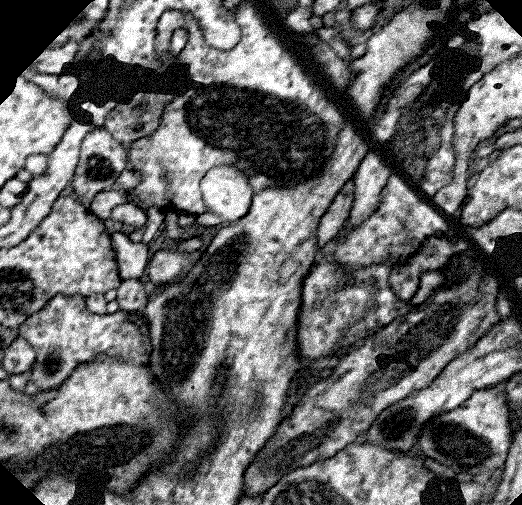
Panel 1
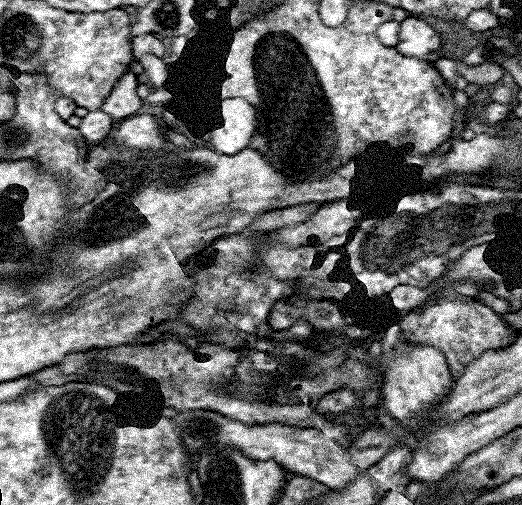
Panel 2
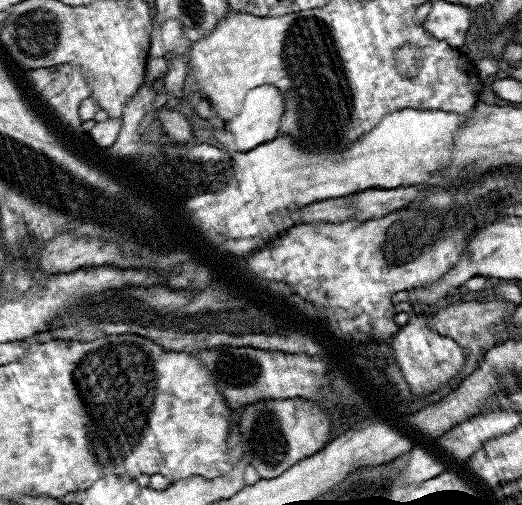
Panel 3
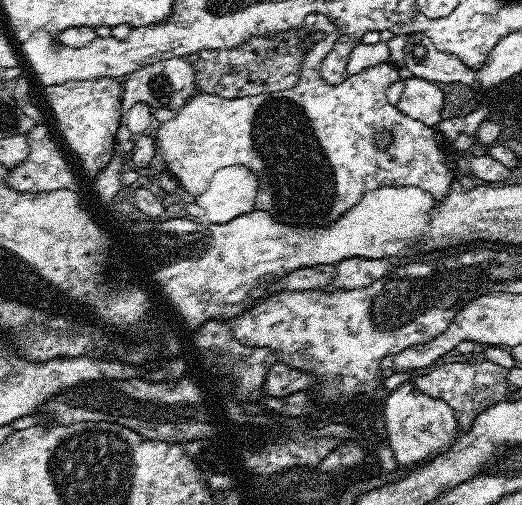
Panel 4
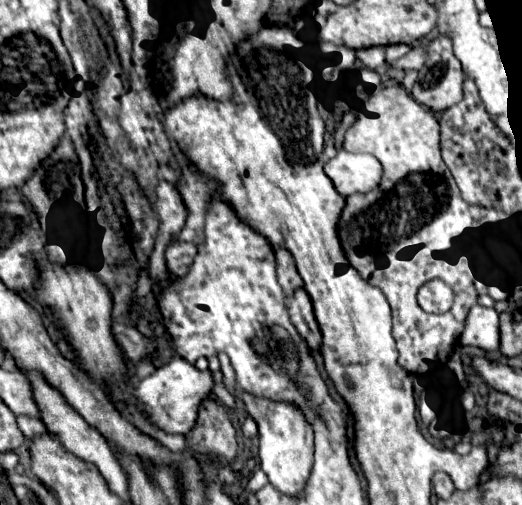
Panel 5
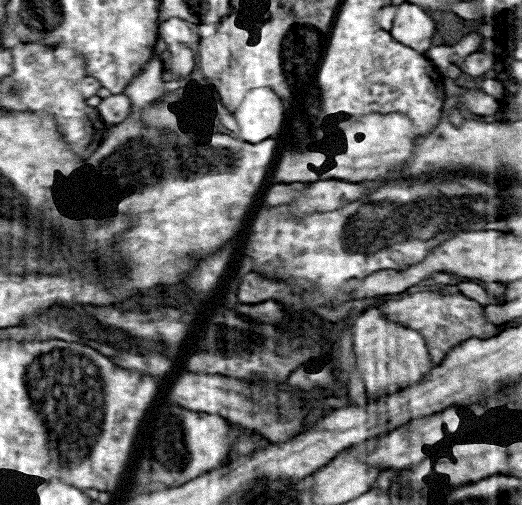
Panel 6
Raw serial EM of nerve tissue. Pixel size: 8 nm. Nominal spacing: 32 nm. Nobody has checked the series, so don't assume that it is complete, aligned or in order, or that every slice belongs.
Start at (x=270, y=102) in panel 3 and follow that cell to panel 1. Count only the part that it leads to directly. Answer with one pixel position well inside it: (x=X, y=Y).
(x=226, y=189)

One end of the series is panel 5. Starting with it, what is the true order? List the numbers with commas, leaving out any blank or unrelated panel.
5, 3, 4, 6, 1, 2

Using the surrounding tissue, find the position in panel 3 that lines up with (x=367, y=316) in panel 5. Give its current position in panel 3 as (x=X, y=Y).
(x=408, y=132)

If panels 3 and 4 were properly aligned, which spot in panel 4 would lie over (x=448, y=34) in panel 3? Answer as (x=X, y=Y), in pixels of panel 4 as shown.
(x=423, y=112)

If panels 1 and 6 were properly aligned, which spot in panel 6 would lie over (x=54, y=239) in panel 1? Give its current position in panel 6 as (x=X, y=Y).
(x=110, y=13)

